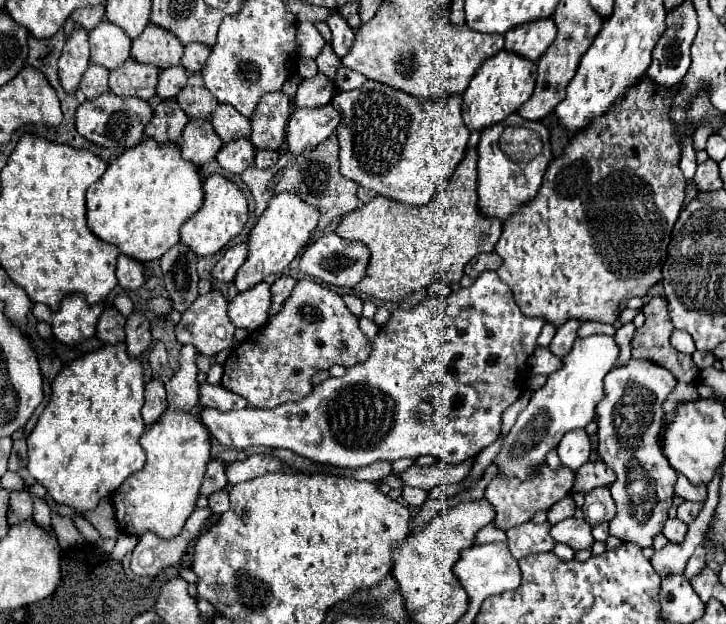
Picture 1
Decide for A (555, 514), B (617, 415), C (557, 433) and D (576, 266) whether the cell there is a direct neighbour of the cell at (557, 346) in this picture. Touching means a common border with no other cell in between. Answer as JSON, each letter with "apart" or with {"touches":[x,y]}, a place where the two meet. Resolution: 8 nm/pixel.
{"A":"apart","B":"apart","C":{"touches":[571,349]},"D":{"touches":[568,320]}}

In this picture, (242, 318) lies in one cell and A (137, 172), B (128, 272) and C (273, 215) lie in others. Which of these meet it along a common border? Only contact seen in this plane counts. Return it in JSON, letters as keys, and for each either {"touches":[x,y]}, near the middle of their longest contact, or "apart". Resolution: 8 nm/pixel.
{"A":"apart","B":"apart","C":{"touches":[251,287]}}

